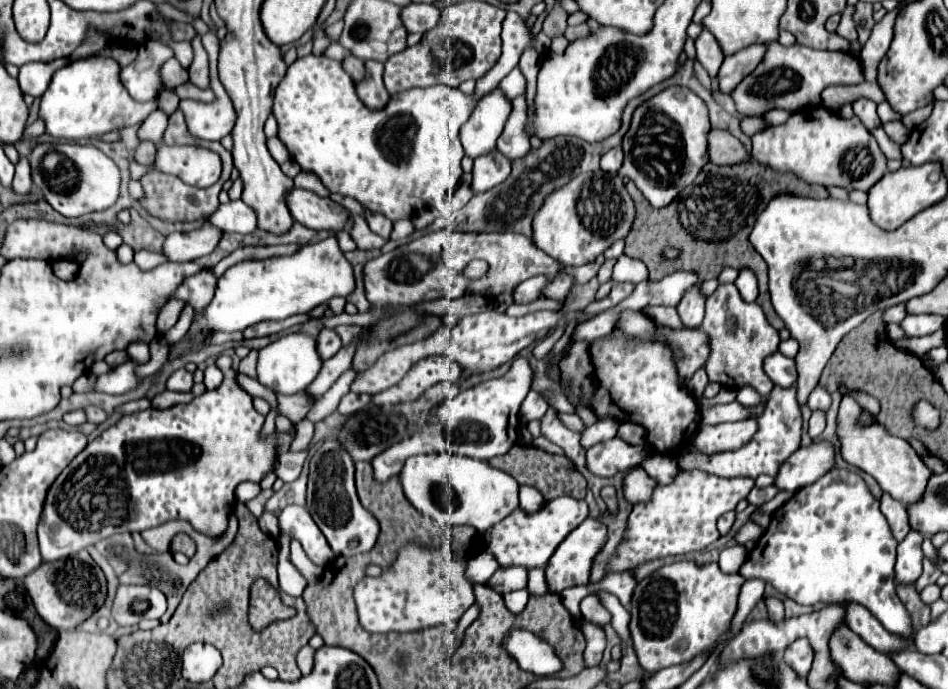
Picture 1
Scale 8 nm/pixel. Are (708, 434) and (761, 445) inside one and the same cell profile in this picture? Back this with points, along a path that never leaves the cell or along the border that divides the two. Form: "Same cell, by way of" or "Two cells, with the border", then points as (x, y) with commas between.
Two cells, with the border (711, 455), (736, 451), (741, 449), (741, 447), (745, 447), (757, 434), (758, 425)

